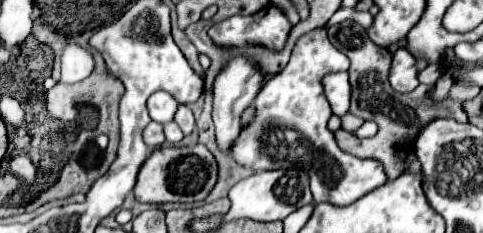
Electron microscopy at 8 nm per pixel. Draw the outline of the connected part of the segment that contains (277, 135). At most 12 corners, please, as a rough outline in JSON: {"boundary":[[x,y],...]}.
{"boundary":[[326,27],[296,41],[256,95],[230,155],[254,171],[310,173],[314,203],[384,185],[382,163],[344,153],[320,81],[346,71]]}

